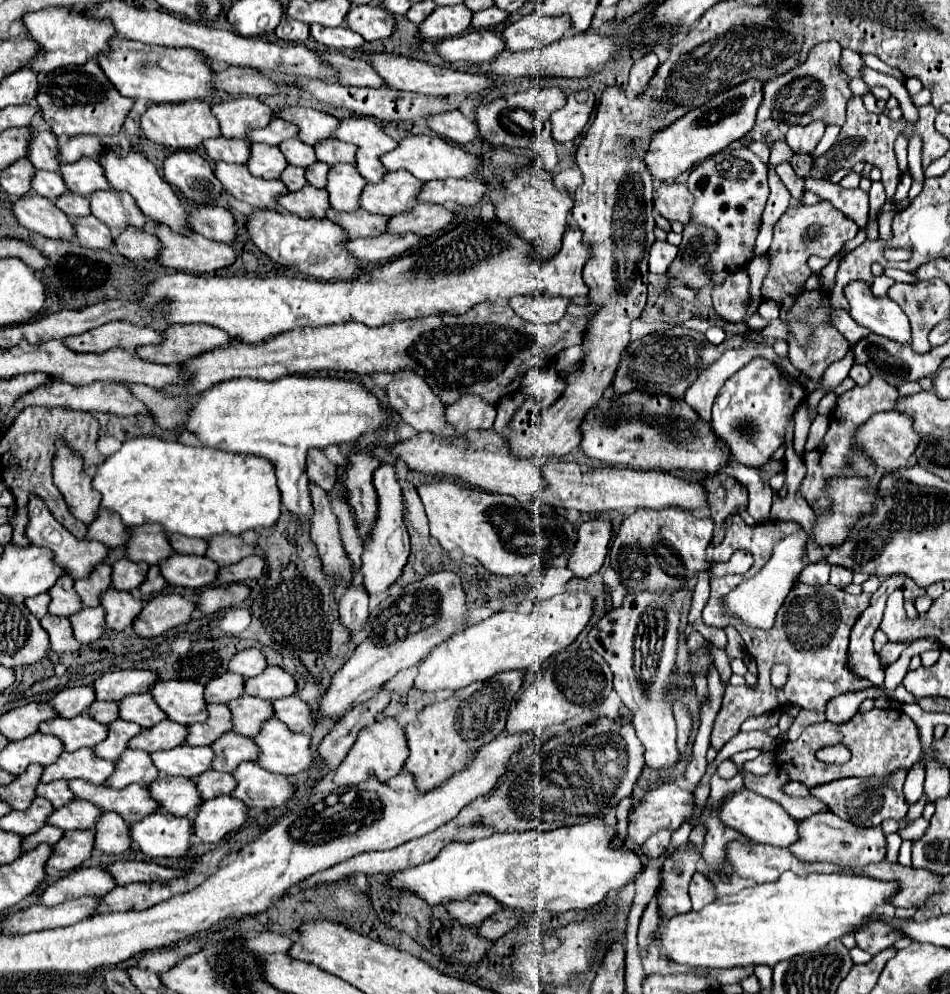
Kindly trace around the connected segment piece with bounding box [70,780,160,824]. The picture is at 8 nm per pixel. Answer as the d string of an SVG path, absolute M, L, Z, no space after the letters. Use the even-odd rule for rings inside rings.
M72 780L70 790L82 800L88 800L104 810L118 812L128 824L140 822L144 816L160 808L160 804L148 796L148 788L140 784L130 784L124 790L116 790L112 786L90 784L88 780Z

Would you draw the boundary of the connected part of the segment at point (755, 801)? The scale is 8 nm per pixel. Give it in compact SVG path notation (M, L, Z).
M746 788L732 794L728 800L722 802L720 820L726 826L744 832L750 840L754 840L758 844L772 844L772 846L778 846L778 848L788 848L796 840L800 840L798 824L784 812L784 808L780 808L780 804L776 804L776 802L756 794L756 792L750 792Z

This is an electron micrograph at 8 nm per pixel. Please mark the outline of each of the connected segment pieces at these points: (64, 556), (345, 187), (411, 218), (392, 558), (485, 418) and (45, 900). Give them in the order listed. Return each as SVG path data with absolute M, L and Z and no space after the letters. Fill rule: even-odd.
M32 496L32 500L28 502L28 512L30 512L30 522L26 528L26 536L30 538L30 542L34 546L50 548L56 554L56 562L62 568L68 568L68 574L72 578L90 576L92 568L96 568L96 564L102 564L108 558L108 546L104 546L96 540L78 540L76 536L72 536L62 524L56 522L56 518L50 514L50 510L44 506L44 502L38 500L36 496Z
M336 164L330 168L328 186L330 206L336 212L352 212L360 208L360 194L368 182L356 172L352 164Z
M420 202L416 210L392 216L392 220L388 222L388 232L390 234L414 232L420 236L434 236L436 232L446 230L454 222L454 218L456 214L444 206Z
M382 464L374 472L374 488L378 494L378 516L374 520L374 528L370 532L368 544L364 546L362 566L360 566L360 574L364 580L362 584L370 594L388 590L388 586L402 574L402 568L406 566L408 554L410 554L408 530L404 524L404 498L402 498L402 492L396 482L396 474L394 474L392 466Z
M462 396L458 402L446 406L446 420L462 438L468 430L490 430L496 418L496 408L478 396Z
M78 868L68 876L60 878L58 882L50 884L42 894L40 902L44 906L56 906L64 900L80 898L80 896L104 896L116 886L112 874L106 868Z

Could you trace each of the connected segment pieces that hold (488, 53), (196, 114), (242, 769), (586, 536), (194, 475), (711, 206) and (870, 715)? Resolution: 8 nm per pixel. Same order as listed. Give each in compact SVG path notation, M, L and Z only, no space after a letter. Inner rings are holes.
M472 30L436 44L436 54L444 62L488 62L504 50L504 40L492 30Z
M192 100L192 102L182 102L182 104L154 104L142 114L140 126L146 138L174 152L176 150L198 150L206 138L220 136L218 120L212 114L210 104L204 100Z
M244 762L232 774L238 782L232 792L250 808L282 808L294 796L294 786L282 774L272 774L260 768L256 762Z
M604 516L604 520L594 518L584 522L578 528L578 542L570 556L568 568L580 578L588 578L594 572L598 572L608 554L610 538L612 538L612 522L608 516Z
M152 434L134 436L122 442L122 448L110 454L96 470L92 488L102 494L102 506L118 512L126 526L162 524L166 532L212 538L216 534L242 534L254 528L270 528L280 516L280 490L276 486L276 470L264 458L230 453L214 448L194 448L178 440L168 442Z
M724 148L700 162L690 172L686 186L696 200L692 208L692 220L716 230L718 234L718 248L704 268L712 274L712 282L716 284L720 284L728 274L738 272L746 260L752 260L752 246L758 236L760 216L768 200L766 170L766 164L748 148Z
M874 708L864 714L858 712L852 720L848 720L844 724L830 724L826 720L826 722L808 726L802 732L802 736L794 742L794 758L792 758L794 772L790 774L790 778L804 782L808 788L812 788L812 786L848 778L848 776L884 778L900 768L910 770L914 764L922 764L922 762L924 762L924 748L922 748L922 742L918 736L918 728L910 720L910 716L906 716L898 708L886 708L886 710ZM836 744L844 744L852 750L852 758L846 764L832 768L816 758L816 752L820 748L836 746Z

